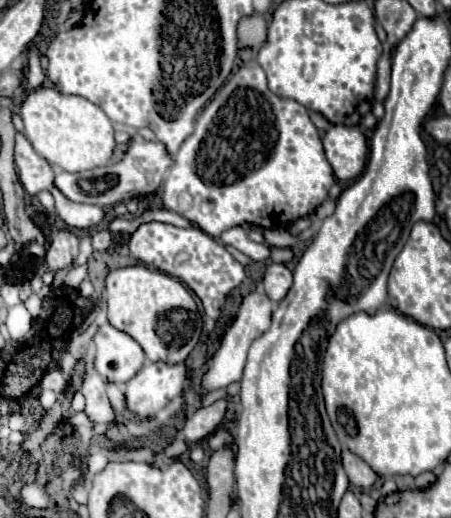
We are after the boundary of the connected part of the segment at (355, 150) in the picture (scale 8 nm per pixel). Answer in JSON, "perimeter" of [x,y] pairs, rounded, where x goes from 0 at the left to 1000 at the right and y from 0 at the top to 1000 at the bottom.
{"perimeter":[[[736,241],[718,257],[718,295],[749,349],[789,346],[812,319],[812,264],[794,245]]]}

